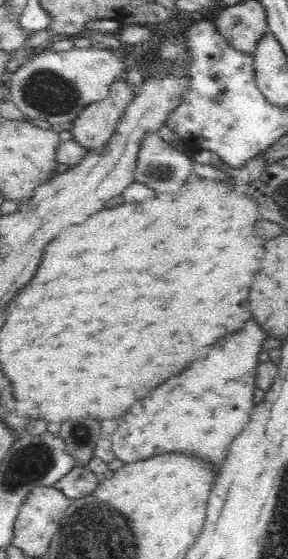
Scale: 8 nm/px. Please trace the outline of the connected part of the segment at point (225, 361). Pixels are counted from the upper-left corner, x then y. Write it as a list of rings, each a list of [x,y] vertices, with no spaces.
[[[252,319],[244,330],[234,333],[228,339],[222,339],[220,343],[208,349],[202,349],[200,357],[188,369],[184,369],[184,373],[170,377],[164,385],[156,387],[144,399],[138,399],[128,409],[128,413],[117,418],[118,428],[109,438],[112,442],[111,450],[117,459],[126,464],[164,455],[164,453],[189,453],[190,455],[193,453],[211,463],[223,463],[232,441],[235,441],[245,429],[255,406],[254,389],[257,388],[257,368],[260,365],[258,353],[262,350],[265,340],[263,330]]]

